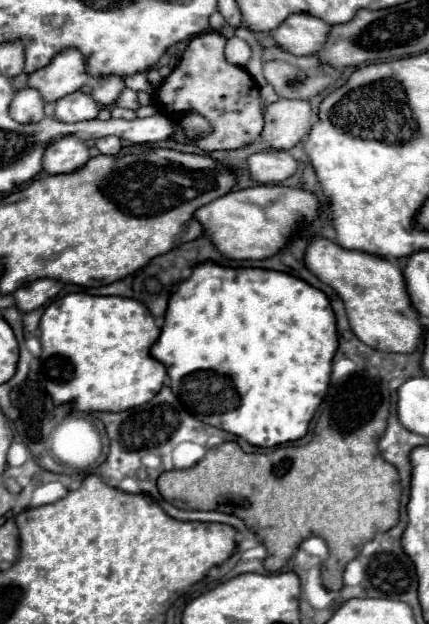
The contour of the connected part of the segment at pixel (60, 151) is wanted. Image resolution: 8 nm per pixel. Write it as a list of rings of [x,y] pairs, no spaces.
[[[64,137],[52,143],[42,159],[42,169],[46,175],[66,175],[78,171],[82,163],[88,163],[88,147],[76,137]]]

